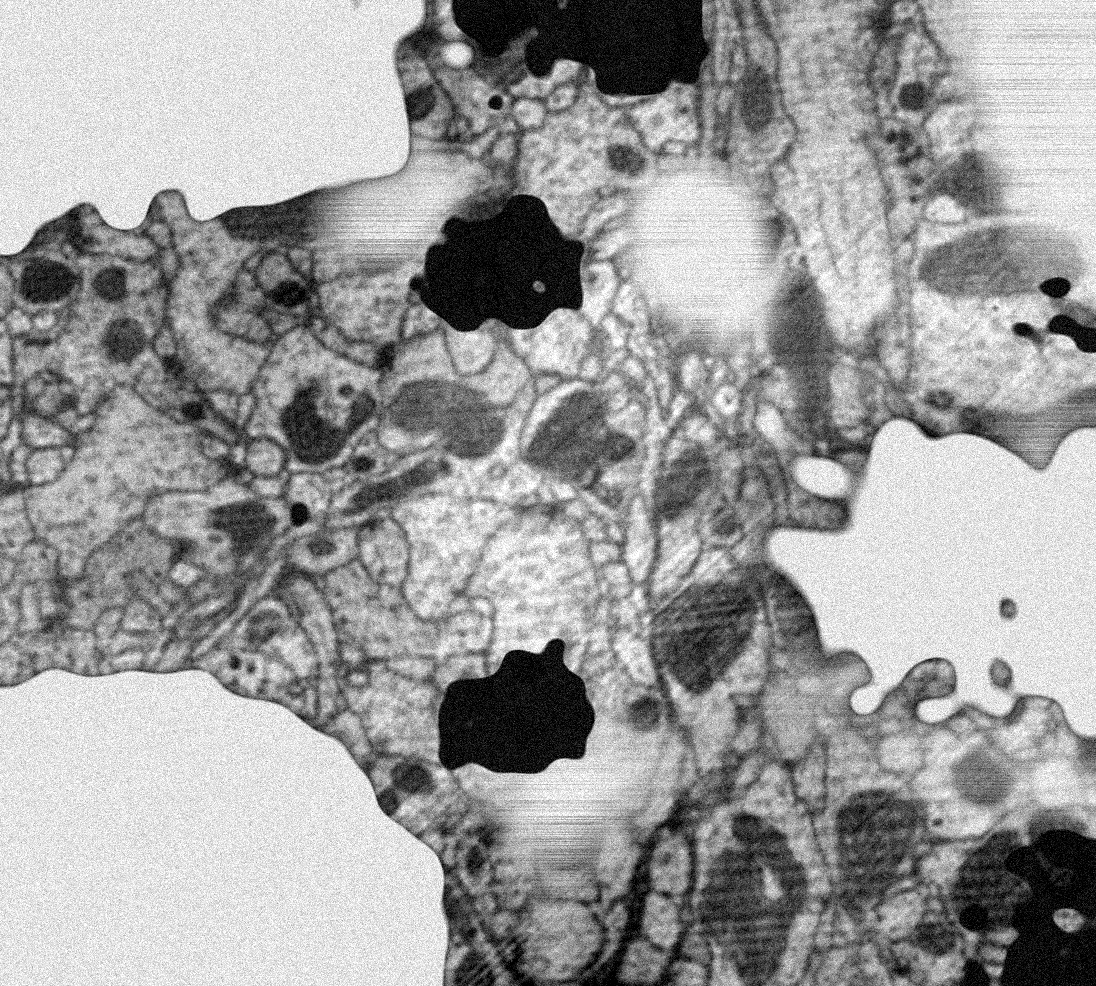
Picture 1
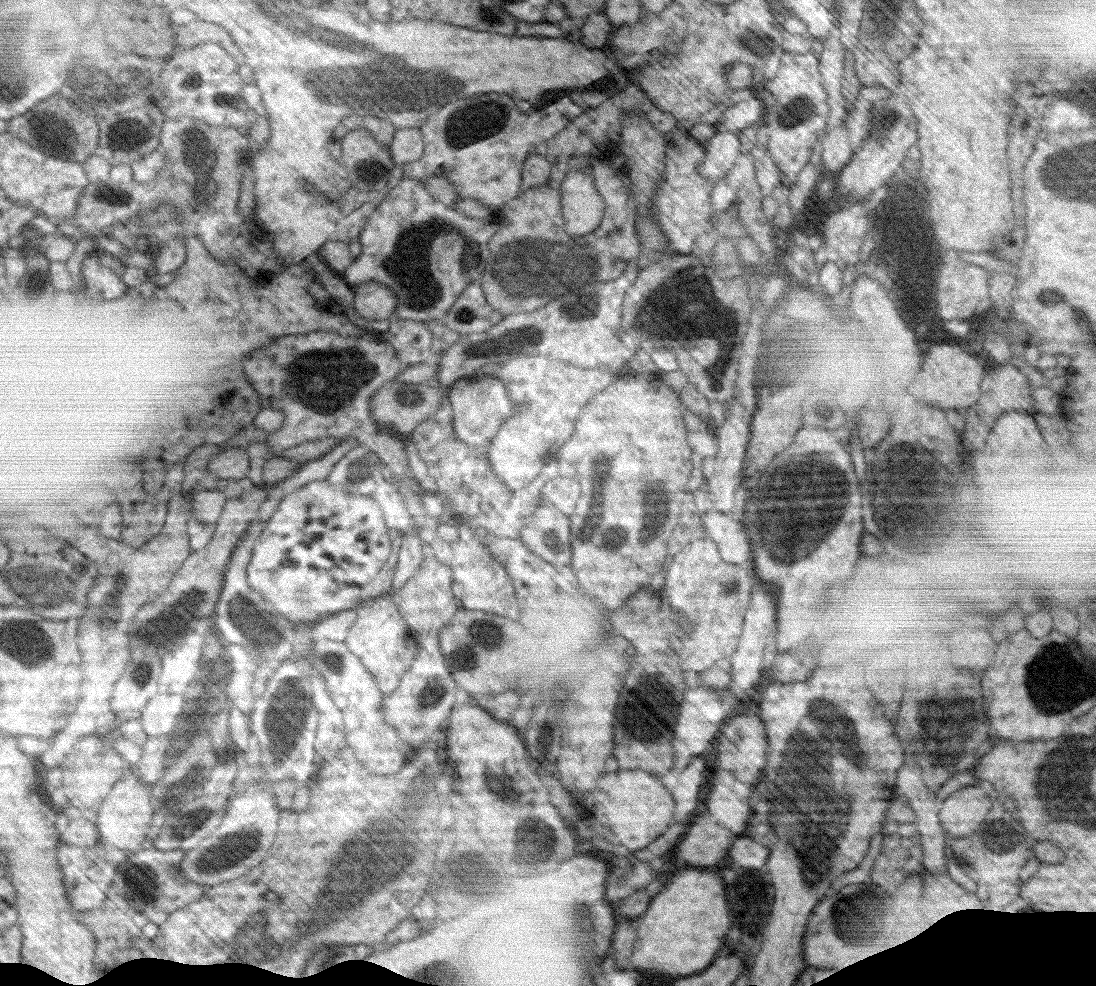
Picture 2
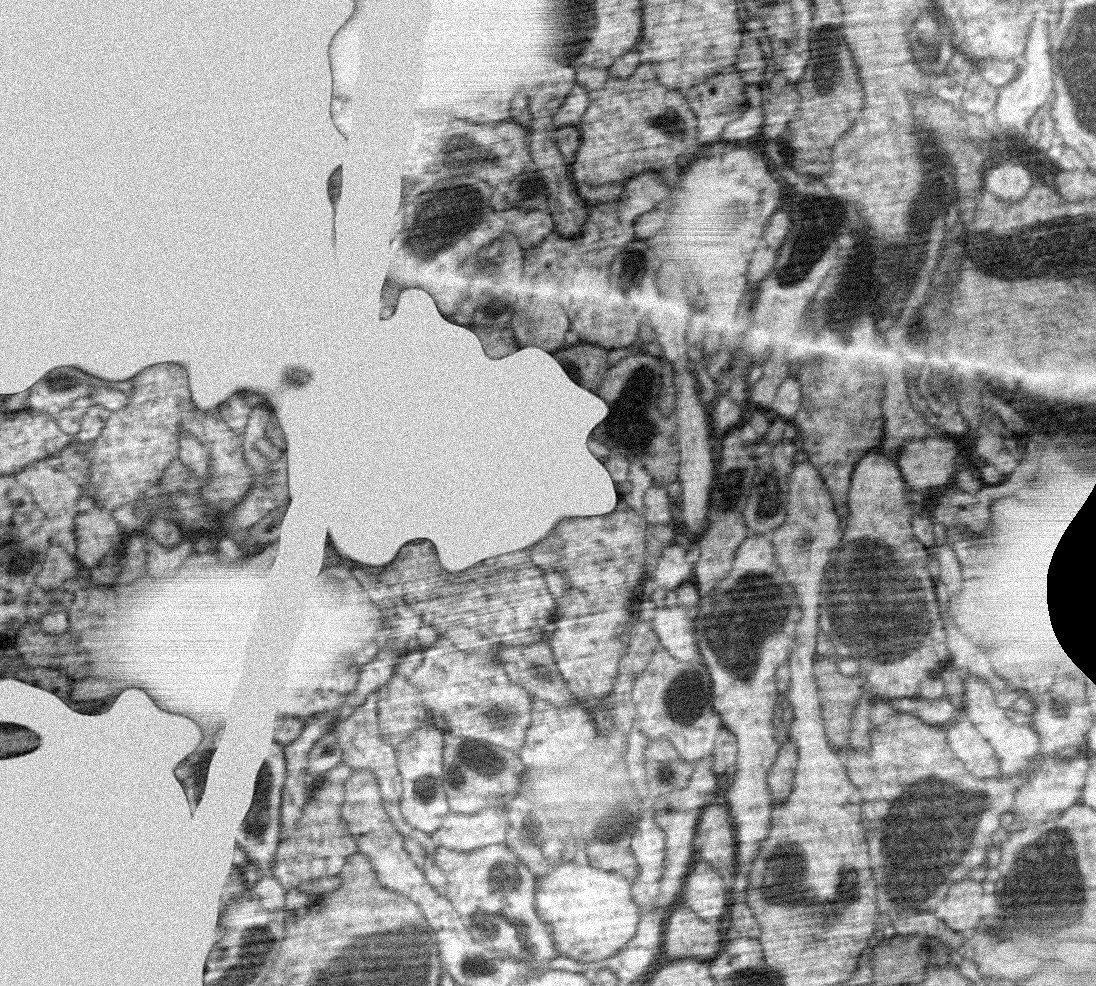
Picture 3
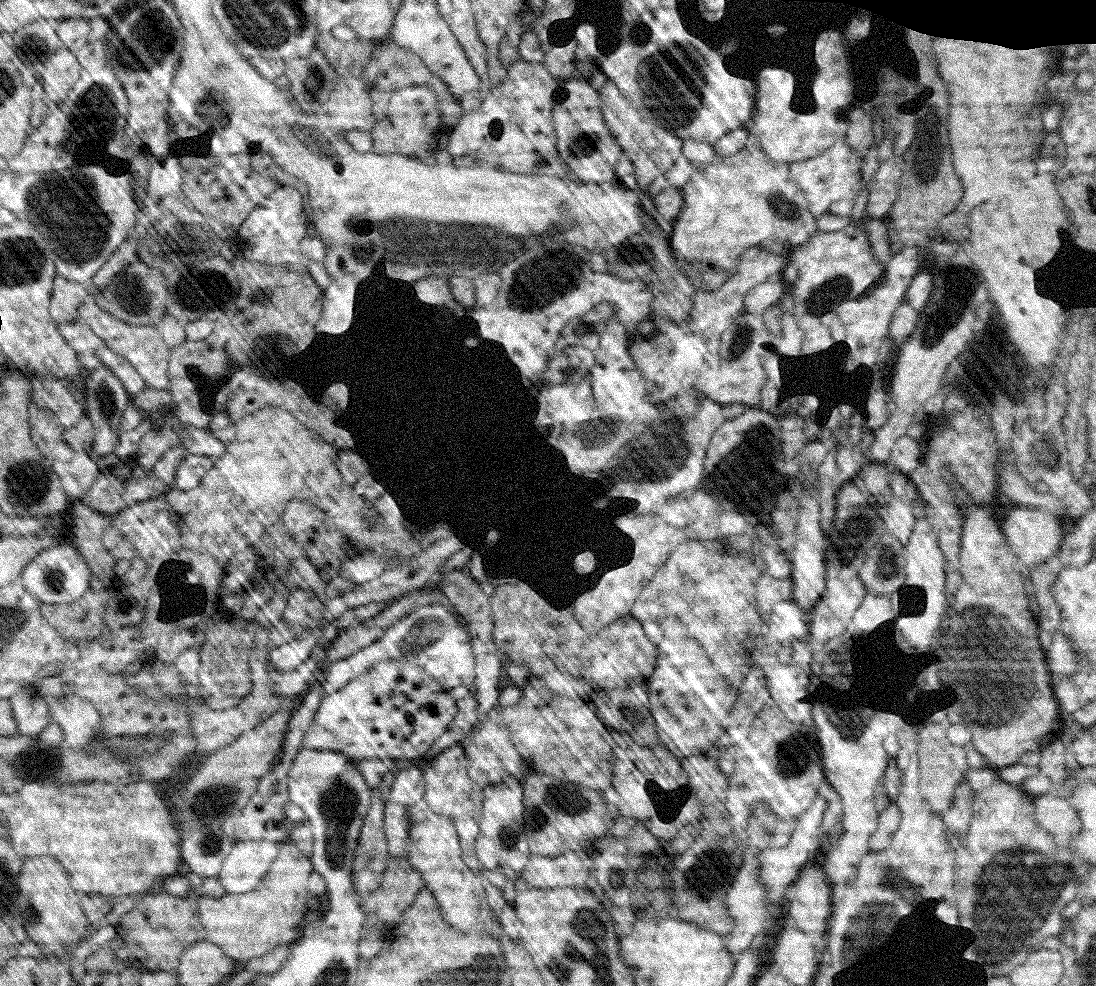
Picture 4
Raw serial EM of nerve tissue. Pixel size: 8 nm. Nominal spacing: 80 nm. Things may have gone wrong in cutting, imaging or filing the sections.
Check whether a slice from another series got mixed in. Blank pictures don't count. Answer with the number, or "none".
none

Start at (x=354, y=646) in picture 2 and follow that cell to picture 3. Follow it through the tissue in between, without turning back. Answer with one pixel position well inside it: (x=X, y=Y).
(x=359, y=737)

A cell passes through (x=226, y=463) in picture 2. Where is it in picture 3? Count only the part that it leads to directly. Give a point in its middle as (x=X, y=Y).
(x=163, y=563)

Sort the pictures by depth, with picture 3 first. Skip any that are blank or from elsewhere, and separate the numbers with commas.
3, 4, 1, 2

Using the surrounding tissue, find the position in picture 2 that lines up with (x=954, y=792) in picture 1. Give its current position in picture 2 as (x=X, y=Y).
(x=1030, y=690)

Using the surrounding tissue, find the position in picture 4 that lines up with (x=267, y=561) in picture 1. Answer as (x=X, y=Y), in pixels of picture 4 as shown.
(x=435, y=570)

